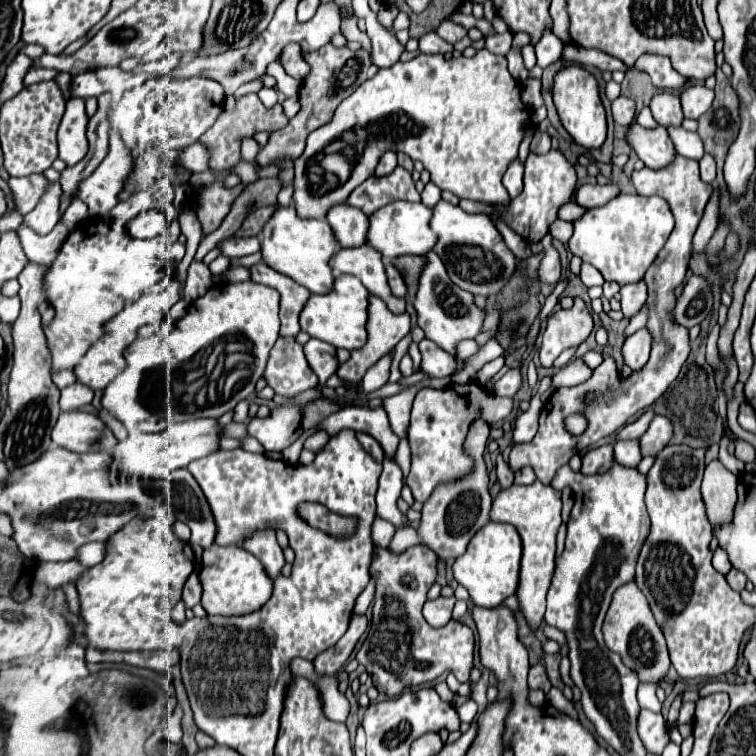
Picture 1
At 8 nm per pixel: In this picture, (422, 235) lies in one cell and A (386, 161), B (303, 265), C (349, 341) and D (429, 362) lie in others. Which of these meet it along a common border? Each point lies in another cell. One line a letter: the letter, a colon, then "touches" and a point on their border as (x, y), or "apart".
A: apart
B: apart
C: apart
D: apart

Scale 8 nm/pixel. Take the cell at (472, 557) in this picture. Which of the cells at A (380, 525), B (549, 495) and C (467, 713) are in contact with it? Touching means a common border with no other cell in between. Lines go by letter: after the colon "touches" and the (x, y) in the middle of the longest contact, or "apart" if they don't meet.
A: apart
B: touches (521, 548)
C: apart

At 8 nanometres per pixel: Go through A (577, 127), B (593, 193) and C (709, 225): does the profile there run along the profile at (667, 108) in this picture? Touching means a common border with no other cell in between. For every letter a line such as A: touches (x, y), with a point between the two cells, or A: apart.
A: apart
B: apart
C: apart

